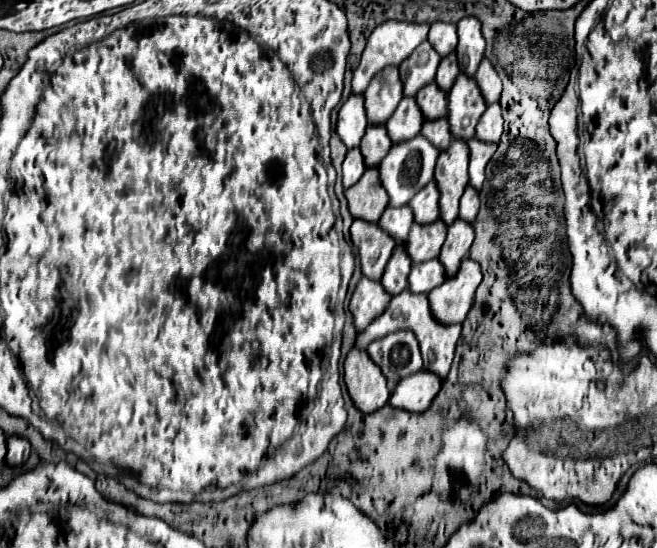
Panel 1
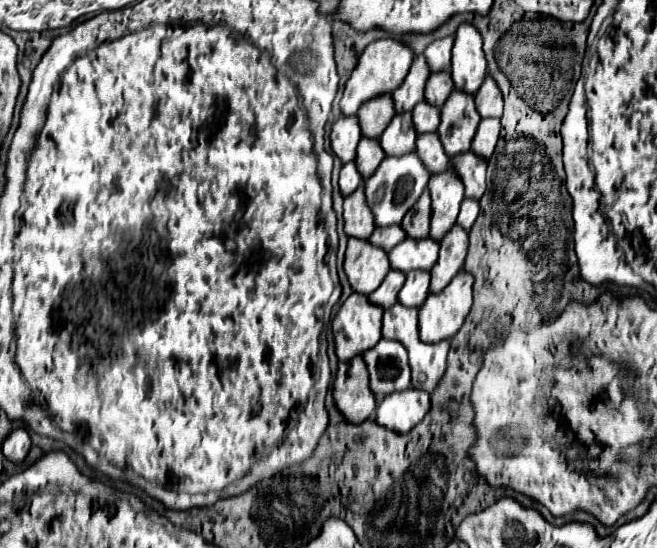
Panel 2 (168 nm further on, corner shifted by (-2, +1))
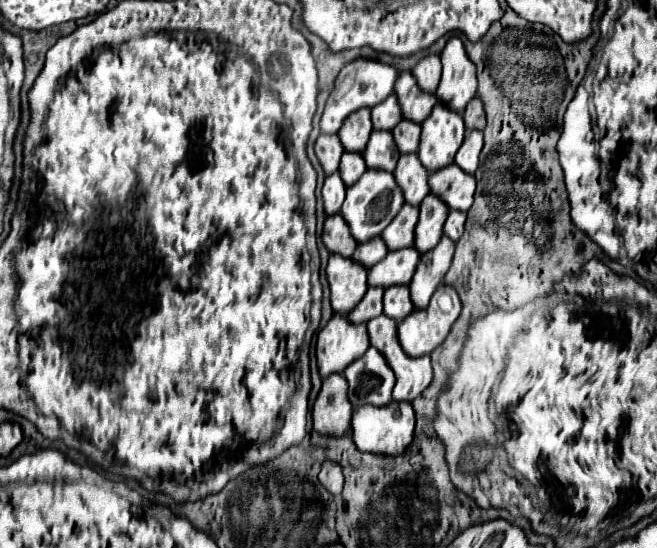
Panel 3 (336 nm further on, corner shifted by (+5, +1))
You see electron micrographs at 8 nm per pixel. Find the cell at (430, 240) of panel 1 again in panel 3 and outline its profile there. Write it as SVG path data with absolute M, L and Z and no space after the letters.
M400 249L396 253L388 253L380 263L368 269L368 285L370 287L392 287L392 285L408 285L416 265L420 261L420 253L410 249Z

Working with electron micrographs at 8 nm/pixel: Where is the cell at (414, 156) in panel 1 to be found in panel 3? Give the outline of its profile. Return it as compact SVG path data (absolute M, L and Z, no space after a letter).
M366 171L346 191L346 199L344 199L344 205L340 207L340 215L348 223L352 237L360 243L360 241L370 241L372 237L378 237L388 227L388 223L396 217L396 213L402 209L402 205L404 205L404 197L402 197L400 187L396 185L392 173Z

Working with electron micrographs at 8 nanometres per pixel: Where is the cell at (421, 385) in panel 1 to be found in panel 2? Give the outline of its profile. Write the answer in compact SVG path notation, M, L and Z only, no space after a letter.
M415 387L403 393L391 393L375 411L375 421L397 433L407 433L413 429L429 411L431 395Z

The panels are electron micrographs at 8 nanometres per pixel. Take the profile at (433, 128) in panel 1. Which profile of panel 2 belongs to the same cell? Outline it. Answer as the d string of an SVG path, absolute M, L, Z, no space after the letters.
M421 133L417 139L417 153L431 173L441 173L449 167L449 157L443 153L437 133Z

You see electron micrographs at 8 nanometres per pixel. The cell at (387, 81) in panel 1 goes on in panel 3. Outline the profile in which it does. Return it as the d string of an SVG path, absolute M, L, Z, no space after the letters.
M360 109L352 113L344 125L340 127L340 143L344 151L352 153L362 153L364 145L368 143L368 137L372 133L372 121L370 121L370 109Z

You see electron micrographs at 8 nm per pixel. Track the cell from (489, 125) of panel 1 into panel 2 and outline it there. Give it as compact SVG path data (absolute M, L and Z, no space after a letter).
M481 119L479 129L473 137L471 151L475 151L477 155L489 159L493 155L497 139L499 139L499 119Z

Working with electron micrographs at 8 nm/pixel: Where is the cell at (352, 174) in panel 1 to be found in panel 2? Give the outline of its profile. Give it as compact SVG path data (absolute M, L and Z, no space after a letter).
M355 161L345 163L345 165L343 165L343 169L341 169L341 177L339 177L341 193L343 193L343 195L353 193L353 191L359 187L359 183L361 183L361 175L359 175L359 171L357 171Z

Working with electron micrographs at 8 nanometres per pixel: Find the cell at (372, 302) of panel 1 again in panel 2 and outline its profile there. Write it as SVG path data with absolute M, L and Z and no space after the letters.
M349 295L333 321L339 361L349 361L365 349L371 349L381 339L381 317L383 309L379 309L379 305L371 305L367 295Z

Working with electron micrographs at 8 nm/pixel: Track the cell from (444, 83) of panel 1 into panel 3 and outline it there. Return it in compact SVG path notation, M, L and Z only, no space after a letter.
M404 71L398 75L396 85L394 85L394 93L396 93L396 99L400 101L402 119L408 119L408 121L422 123L424 117L428 117L428 113L436 105L434 95L428 95L424 91L420 93L410 71Z

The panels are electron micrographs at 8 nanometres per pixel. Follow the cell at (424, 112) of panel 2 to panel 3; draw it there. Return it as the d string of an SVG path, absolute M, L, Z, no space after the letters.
M400 121L396 129L392 129L392 137L396 141L398 153L416 153L420 143L420 125L412 121Z

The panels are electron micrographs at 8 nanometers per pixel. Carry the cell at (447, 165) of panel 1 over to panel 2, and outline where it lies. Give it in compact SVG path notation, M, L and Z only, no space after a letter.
M451 169L443 173L435 173L429 181L429 191L431 191L431 207L433 207L433 217L431 217L431 237L437 241L455 225L459 205L463 201L463 183Z

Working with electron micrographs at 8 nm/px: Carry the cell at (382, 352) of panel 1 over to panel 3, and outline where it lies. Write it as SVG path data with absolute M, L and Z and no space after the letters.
M370 347L366 355L356 359L344 371L344 377L348 381L348 399L352 401L354 409L358 409L360 405L384 407L392 401L394 373L374 347Z

